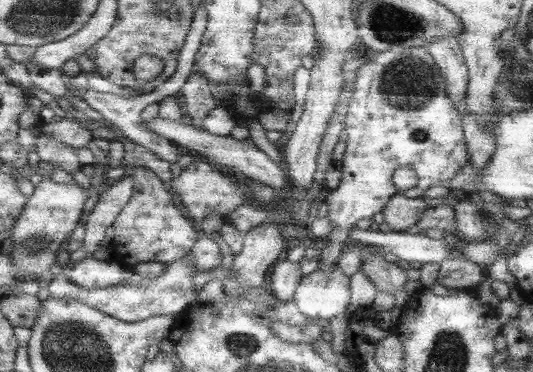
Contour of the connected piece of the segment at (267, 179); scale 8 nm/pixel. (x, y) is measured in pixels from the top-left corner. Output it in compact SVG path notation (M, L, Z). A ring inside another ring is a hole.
M162 117L156 120L150 120L150 122L144 121L144 125L146 125L148 129L152 129L152 131L156 131L156 133L165 135L164 137L170 139L170 141L178 145L178 147L185 152L194 153L196 155L202 154L208 159L216 161L219 167L226 167L230 169L230 171L237 172L238 175L249 177L264 185L269 185L279 193L285 193L291 189L291 183L289 177L286 175L286 170L272 161L264 151L260 151L251 139L236 140L232 138L231 135L218 136L206 130L202 131L193 124L186 124L180 120L163 119Z

